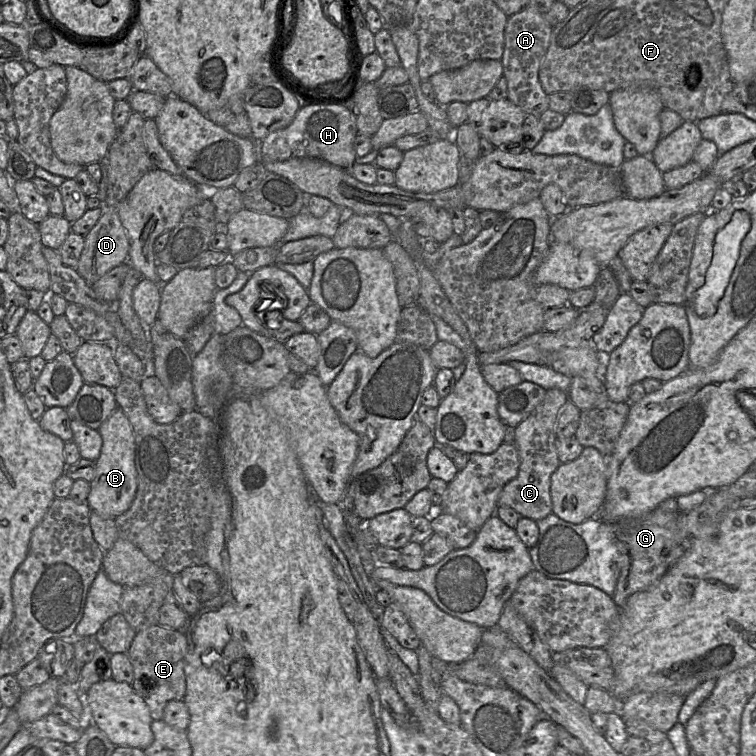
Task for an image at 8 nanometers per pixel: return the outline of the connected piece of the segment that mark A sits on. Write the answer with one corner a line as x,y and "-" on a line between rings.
525,7
508,17
504,31
504,52
501,62
503,76
507,81
507,98
523,111
538,117
549,109
548,94
539,80
539,69
550,44
552,29
544,14

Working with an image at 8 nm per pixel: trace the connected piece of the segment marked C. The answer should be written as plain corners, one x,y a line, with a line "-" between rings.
547,390
542,403
514,428
514,444
520,459
519,472
502,489
497,500
498,507
510,507
521,517
534,521
539,521
552,513
551,477
560,466
556,449
556,424
568,400
568,393
562,390

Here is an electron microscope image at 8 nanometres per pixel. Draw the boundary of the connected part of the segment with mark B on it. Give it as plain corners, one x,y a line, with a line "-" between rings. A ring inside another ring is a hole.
117,407
97,429
102,436
99,458
95,461
95,476
90,483
87,504
91,511
103,518
113,518
127,511
137,491
135,466
135,437
132,425
125,412

